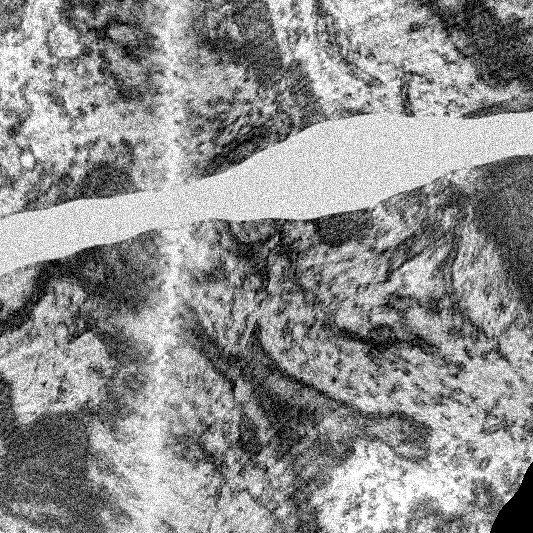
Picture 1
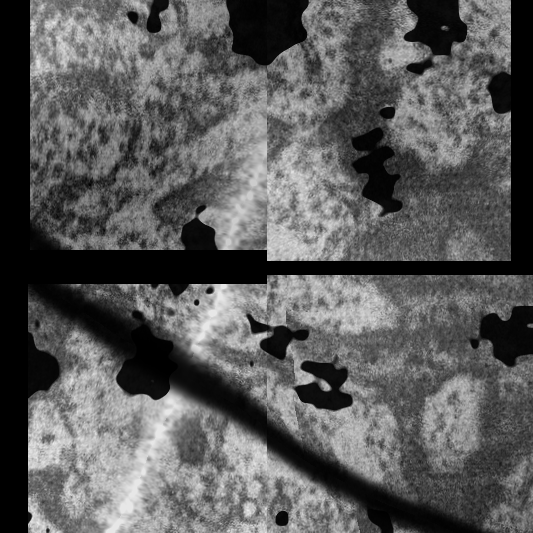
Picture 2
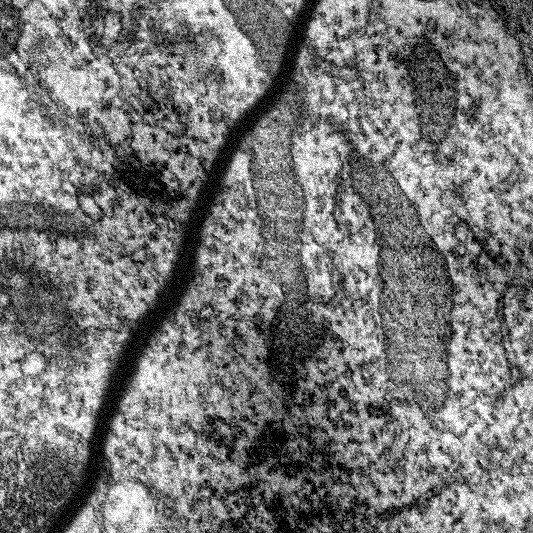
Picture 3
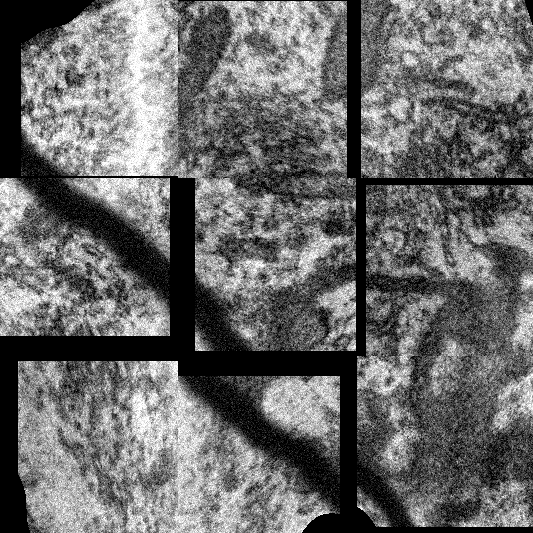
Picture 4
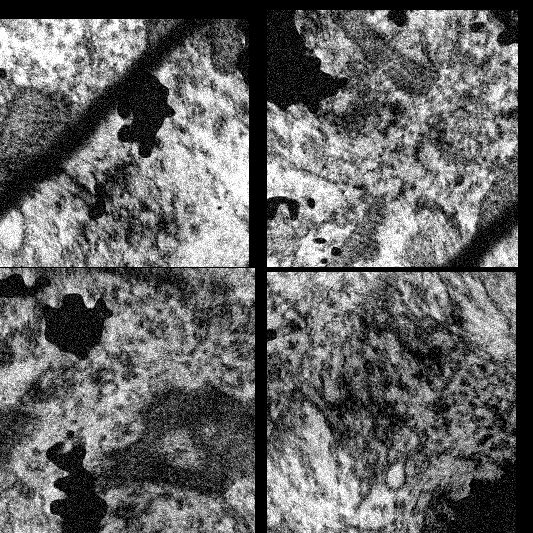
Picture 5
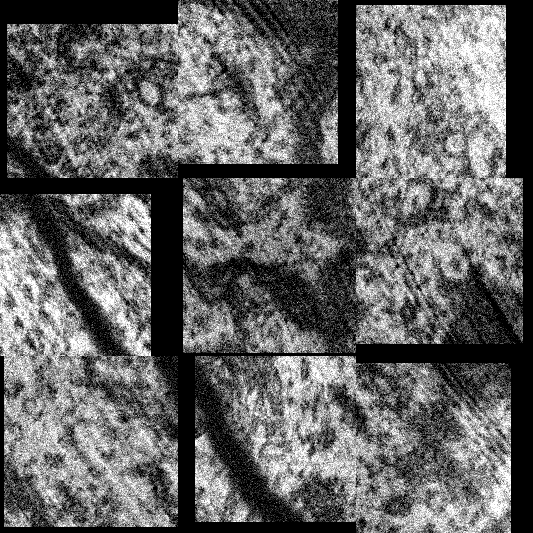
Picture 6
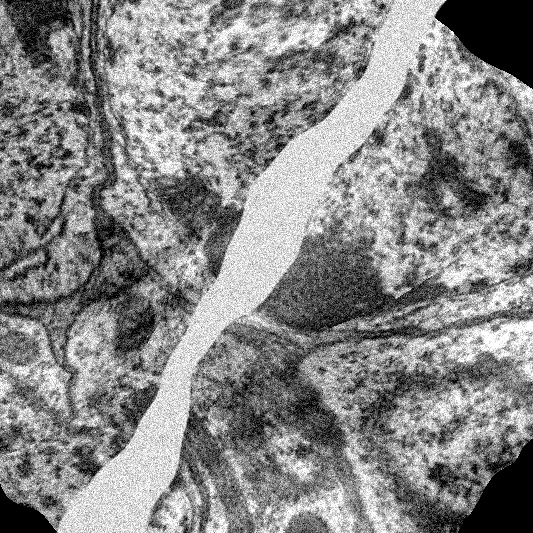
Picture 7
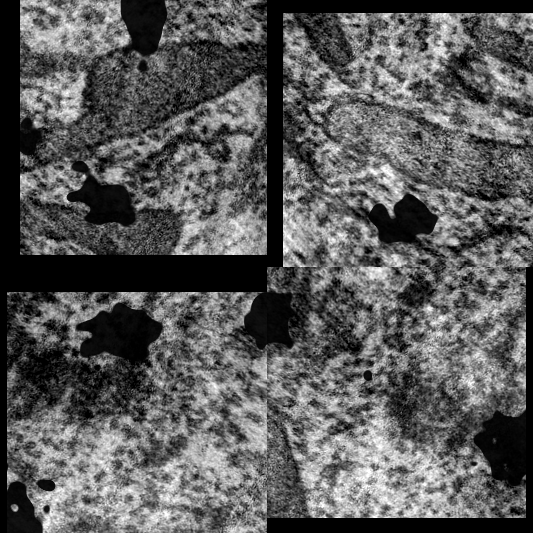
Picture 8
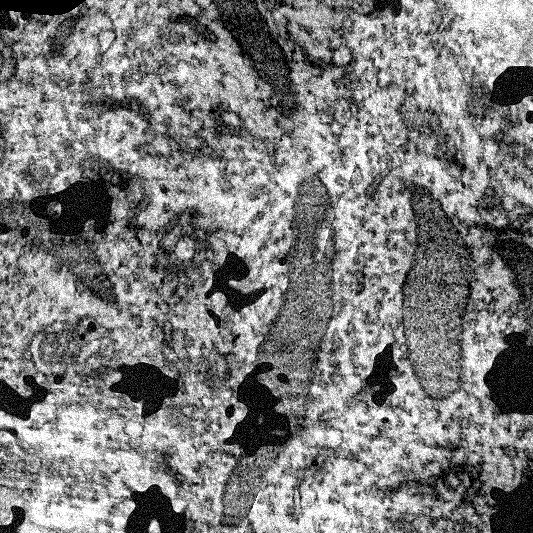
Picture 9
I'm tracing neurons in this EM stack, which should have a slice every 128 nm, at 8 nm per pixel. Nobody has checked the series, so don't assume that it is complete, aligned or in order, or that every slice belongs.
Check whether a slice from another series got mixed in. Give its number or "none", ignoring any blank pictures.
7

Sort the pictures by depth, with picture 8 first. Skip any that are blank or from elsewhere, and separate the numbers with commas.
8, 3, 9, 5, 4, 6, 2, 1

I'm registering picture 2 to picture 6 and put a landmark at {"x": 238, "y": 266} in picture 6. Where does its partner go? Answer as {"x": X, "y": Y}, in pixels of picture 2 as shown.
{"x": 262, "y": 314}

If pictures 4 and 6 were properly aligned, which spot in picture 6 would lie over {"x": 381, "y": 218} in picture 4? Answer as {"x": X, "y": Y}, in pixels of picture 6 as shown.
{"x": 115, "y": 316}

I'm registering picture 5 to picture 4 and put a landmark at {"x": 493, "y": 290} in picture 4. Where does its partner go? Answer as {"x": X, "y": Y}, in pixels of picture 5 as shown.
{"x": 41, "y": 471}

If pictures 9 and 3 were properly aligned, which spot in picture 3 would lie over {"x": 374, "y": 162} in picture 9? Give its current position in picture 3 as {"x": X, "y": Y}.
{"x": 328, "y": 159}

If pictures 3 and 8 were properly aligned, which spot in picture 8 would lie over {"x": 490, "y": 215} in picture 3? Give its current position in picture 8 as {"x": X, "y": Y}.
{"x": 510, "y": 256}

